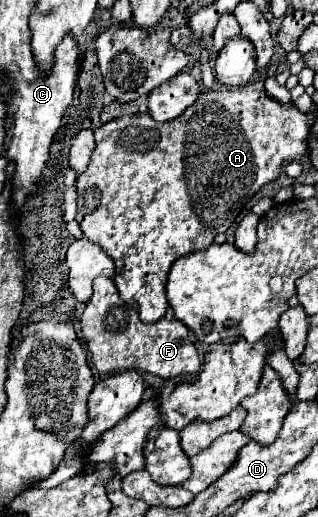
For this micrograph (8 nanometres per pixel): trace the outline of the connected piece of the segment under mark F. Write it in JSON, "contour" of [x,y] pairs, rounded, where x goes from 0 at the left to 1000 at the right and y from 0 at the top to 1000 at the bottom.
{"contour":[[[340,536],[296,540],[296,571],[258,605],[252,629],[258,652],[289,683],[289,702],[327,725],[428,714],[528,733],[572,721],[616,721],[629,714],[623,679],[597,660],[591,632],[560,617],[528,621],[522,613],[478,629],[447,625],[434,605],[377,578],[358,544]]]}

